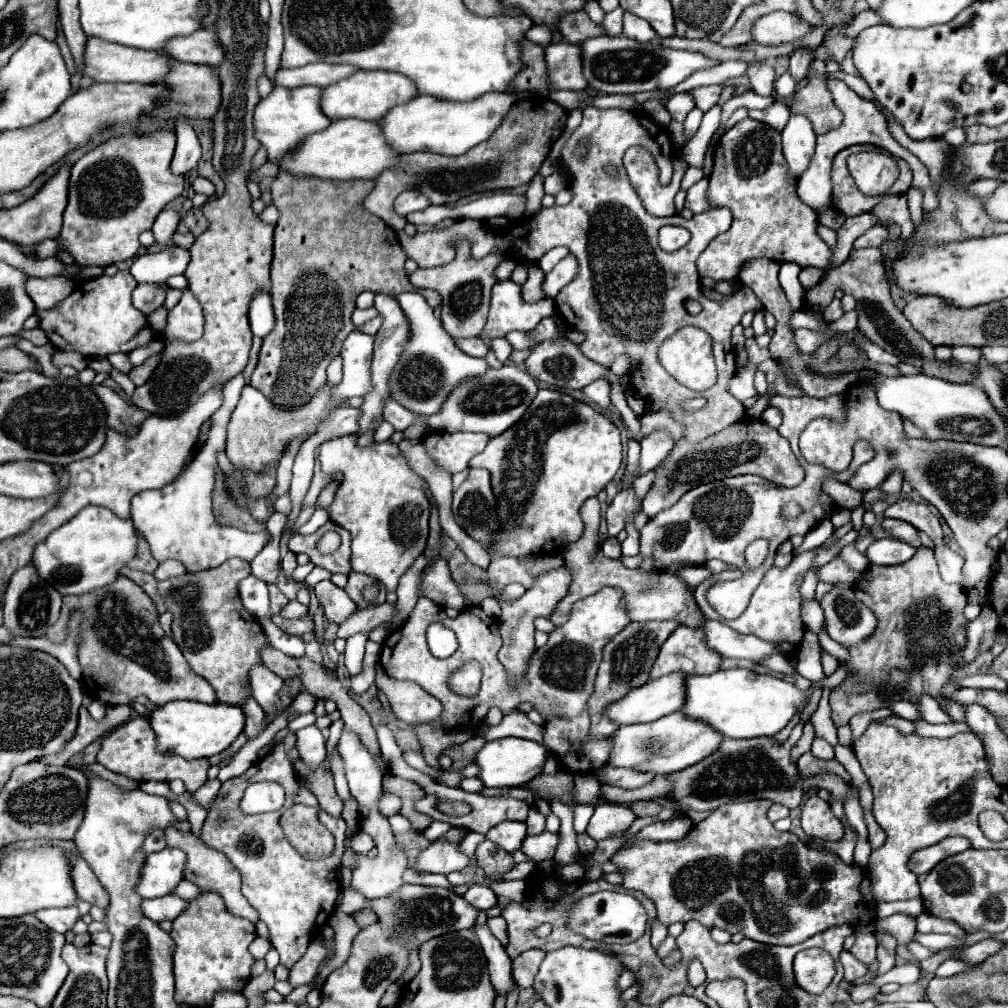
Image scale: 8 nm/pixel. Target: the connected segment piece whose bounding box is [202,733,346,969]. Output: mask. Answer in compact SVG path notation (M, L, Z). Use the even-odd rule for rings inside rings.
M288 733L282 741L278 741L272 751L260 759L258 763L254 763L244 775L240 777L234 777L230 781L226 781L216 797L216 807L208 813L206 817L206 823L202 827L202 841L216 849L216 851L222 851L230 861L232 865L240 871L242 875L242 893L244 897L248 899L248 903L260 913L260 921L264 921L270 929L270 935L272 935L272 945L276 947L276 951L280 953L280 965L284 965L286 969L292 969L294 963L304 955L308 943L312 941L312 937L318 933L318 913L322 911L322 907L330 907L330 915L332 915L332 909L334 909L334 901L338 897L338 867L340 867L340 857L344 854L344 839L346 839L346 823L344 819L338 819L338 817L332 817L328 815L326 811L320 811L320 821L326 825L326 829L334 835L336 839L336 845L334 845L334 851L329 857L324 859L318 859L318 861L310 861L306 857L302 857L294 845L284 837L282 833L282 827L280 827L280 815L284 813L284 809L296 805L296 803L302 803L302 805L312 805L312 807L318 807L318 799L304 787L298 785L296 777L294 777L294 769L292 769L292 761L288 759L288 751L294 747L294 741L296 741L296 735L294 733ZM260 781L275 781L282 785L286 789L286 803L282 807L282 811L278 813L266 813L266 815L244 815L238 811L238 801L244 793L244 789L252 783Z

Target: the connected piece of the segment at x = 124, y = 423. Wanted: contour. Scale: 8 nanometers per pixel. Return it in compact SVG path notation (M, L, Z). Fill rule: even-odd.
M90 385L92 391L96 391L100 403L104 403L104 411L108 415L108 427L114 427L120 433L134 433L142 419L146 419L150 413L132 407L122 397L118 397L110 387L104 385Z

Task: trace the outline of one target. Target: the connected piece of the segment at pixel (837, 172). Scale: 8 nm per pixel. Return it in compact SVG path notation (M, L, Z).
M852 145L852 147L846 147L842 149L836 159L834 159L834 167L832 167L832 183L834 183L834 195L836 195L836 203L834 207L838 211L842 211L844 215L860 215L860 213L866 213L870 211L876 203L882 201L882 197L868 197L864 193L860 193L856 189L856 183L854 179L850 177L848 169L846 169L846 159L850 153L854 151L864 151L868 149L868 145Z

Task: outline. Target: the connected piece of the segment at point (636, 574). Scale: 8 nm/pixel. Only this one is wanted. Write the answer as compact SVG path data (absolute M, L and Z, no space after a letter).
M590 497L582 507L580 507L580 517L584 521L584 533L576 543L570 543L564 549L566 561L574 567L574 579L572 585L566 593L566 597L556 605L554 613L550 615L550 621L560 627L568 621L568 615L572 611L572 605L586 595L594 595L602 587L618 587L624 593L626 609L628 609L628 619L630 621L652 621L652 619L676 619L688 627L700 627L700 621L704 619L700 609L696 607L692 591L684 585L682 579L676 575L670 575L666 571L648 571L642 573L638 569L628 569L622 565L620 559L610 559L602 553L600 543L598 543L598 525L600 525L600 503L596 497Z

